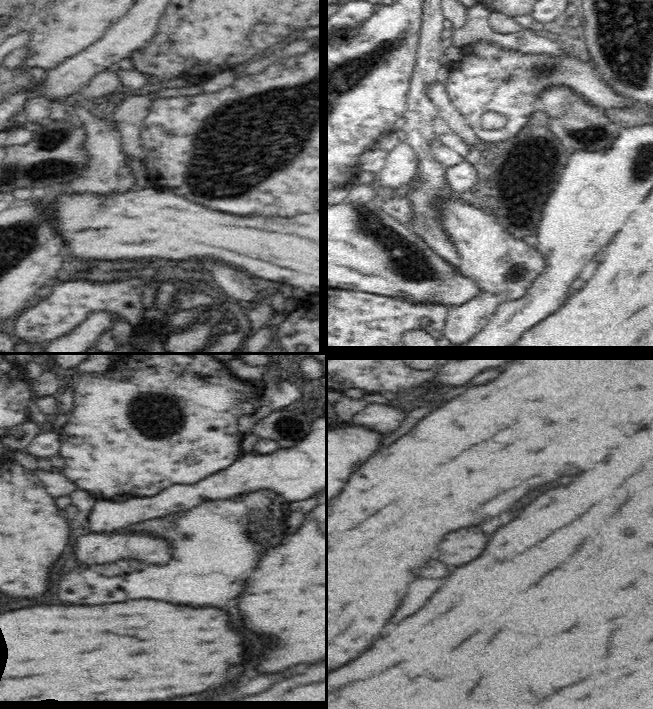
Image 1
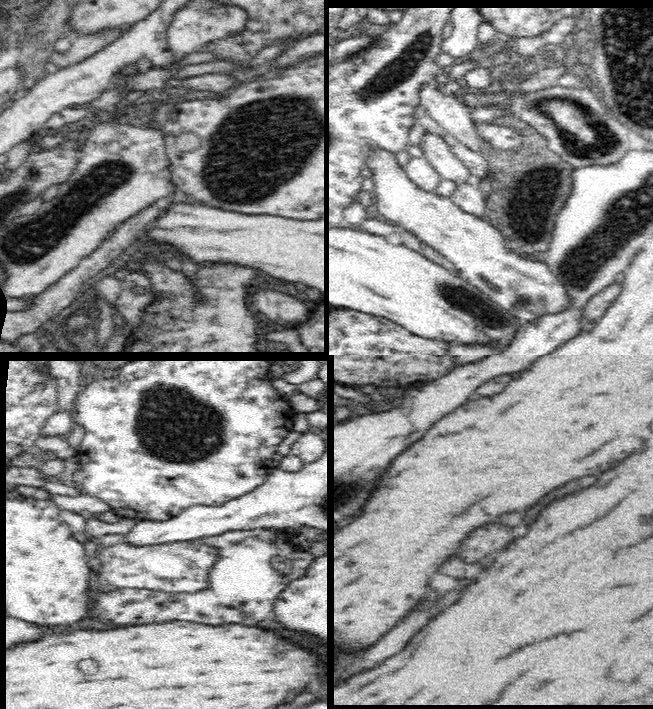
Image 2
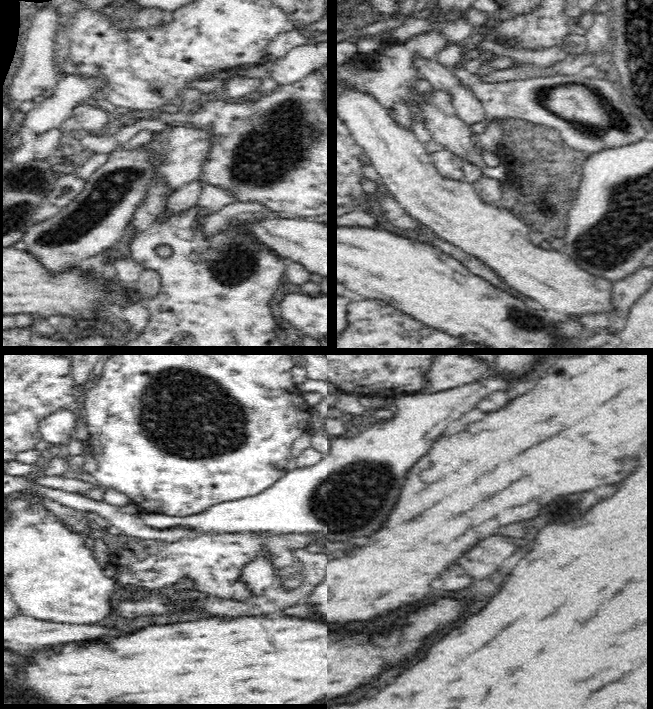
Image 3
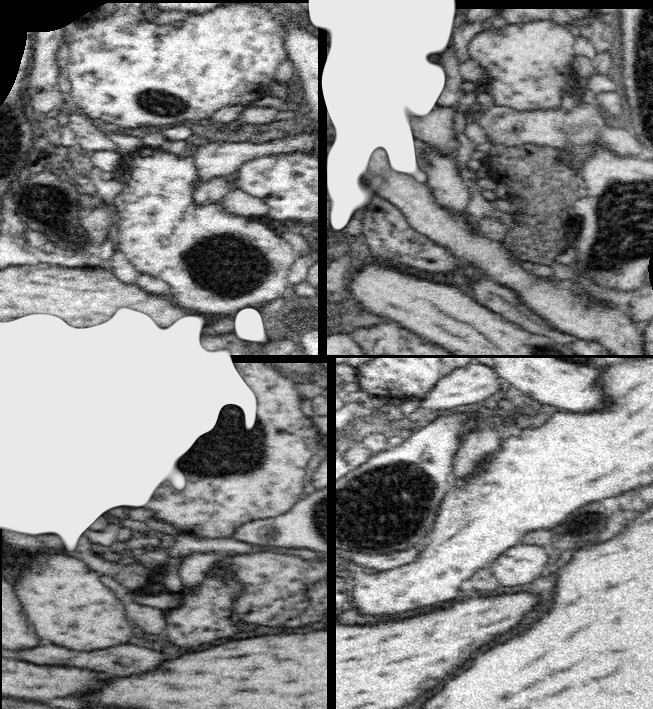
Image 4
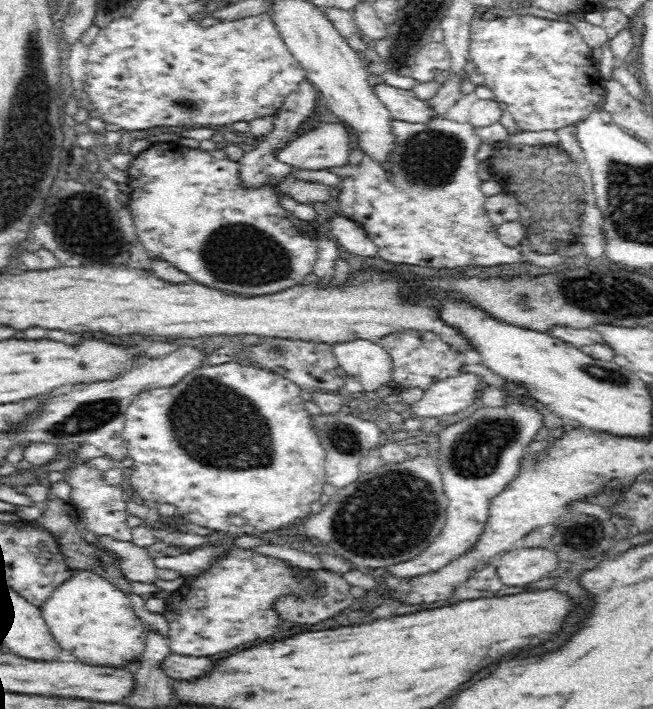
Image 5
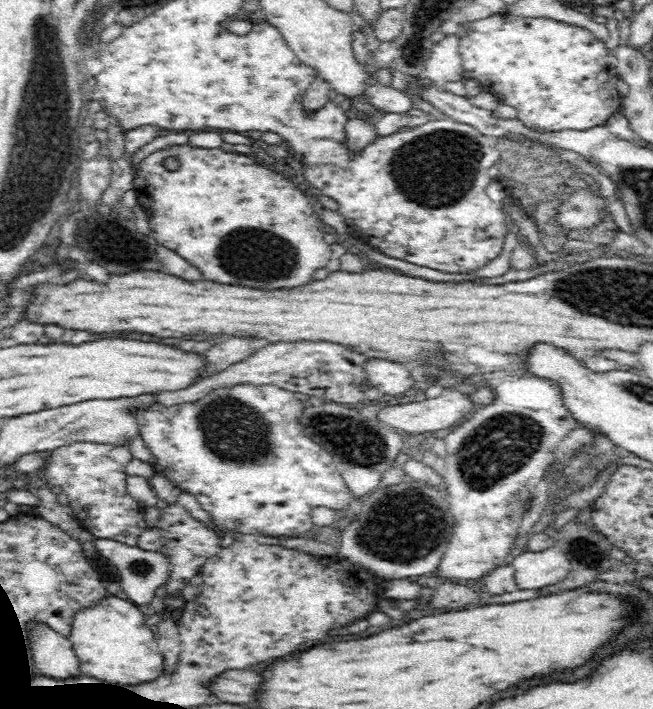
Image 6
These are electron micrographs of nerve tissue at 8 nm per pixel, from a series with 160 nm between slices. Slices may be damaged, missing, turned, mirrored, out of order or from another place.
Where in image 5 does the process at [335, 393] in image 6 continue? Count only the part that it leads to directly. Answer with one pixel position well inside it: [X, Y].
[309, 364]

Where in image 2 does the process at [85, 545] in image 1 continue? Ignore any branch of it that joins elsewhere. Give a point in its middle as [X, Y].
[182, 567]

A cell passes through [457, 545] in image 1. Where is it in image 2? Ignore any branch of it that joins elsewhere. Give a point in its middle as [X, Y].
[483, 541]

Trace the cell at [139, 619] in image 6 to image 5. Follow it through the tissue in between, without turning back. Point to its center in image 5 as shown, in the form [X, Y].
[90, 617]

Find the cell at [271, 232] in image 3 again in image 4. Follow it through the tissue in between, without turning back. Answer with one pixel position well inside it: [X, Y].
[556, 370]

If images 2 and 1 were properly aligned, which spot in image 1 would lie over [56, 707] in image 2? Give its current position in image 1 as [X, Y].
[48, 693]

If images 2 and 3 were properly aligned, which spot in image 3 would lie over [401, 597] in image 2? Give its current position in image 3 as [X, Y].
[388, 602]

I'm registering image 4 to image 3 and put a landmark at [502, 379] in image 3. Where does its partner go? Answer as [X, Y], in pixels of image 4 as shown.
[517, 382]

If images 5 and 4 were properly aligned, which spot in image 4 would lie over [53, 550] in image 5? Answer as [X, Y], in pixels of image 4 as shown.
[55, 558]

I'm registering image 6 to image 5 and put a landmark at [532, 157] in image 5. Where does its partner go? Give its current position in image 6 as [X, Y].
[532, 157]

